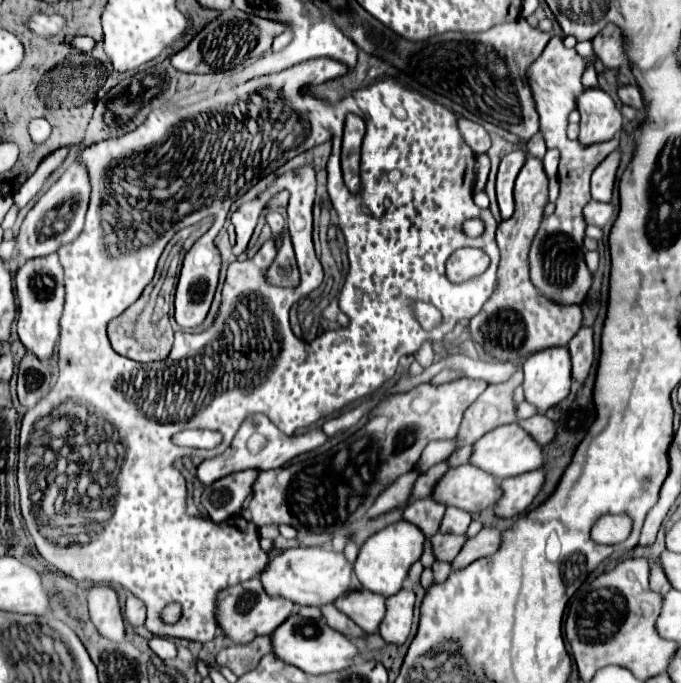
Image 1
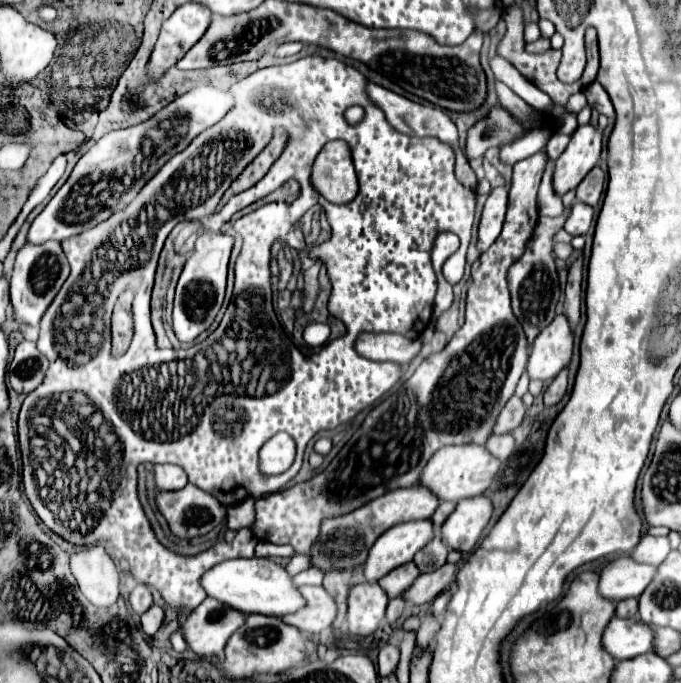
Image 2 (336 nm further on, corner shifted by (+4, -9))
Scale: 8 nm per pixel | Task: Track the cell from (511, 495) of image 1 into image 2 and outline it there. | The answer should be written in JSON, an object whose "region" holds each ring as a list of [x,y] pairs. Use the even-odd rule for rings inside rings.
{"region":[[[484,495],[472,499],[460,499],[452,515],[444,521],[440,535],[444,535],[450,549],[468,553],[476,547],[482,531],[486,529],[492,517],[492,511],[494,505]]]}

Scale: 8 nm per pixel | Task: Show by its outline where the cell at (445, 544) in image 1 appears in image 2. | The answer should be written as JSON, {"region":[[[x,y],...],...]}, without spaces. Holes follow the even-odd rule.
{"region":[[[404,563],[404,567],[396,567],[396,571],[392,571],[392,575],[380,579],[380,585],[388,591],[388,597],[398,597],[402,595],[420,575],[420,569],[416,567],[416,563]]]}

